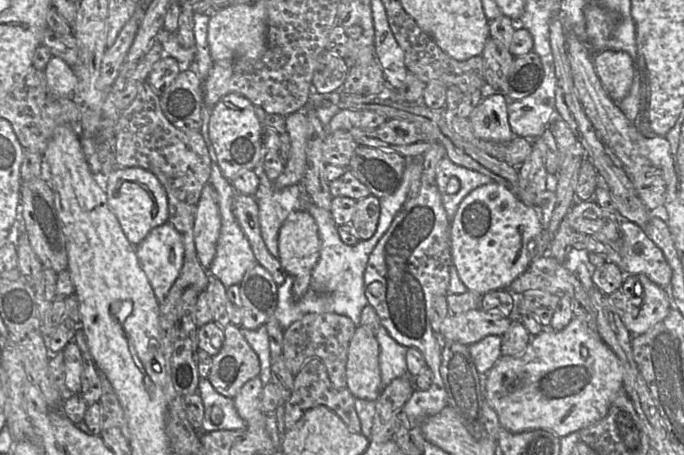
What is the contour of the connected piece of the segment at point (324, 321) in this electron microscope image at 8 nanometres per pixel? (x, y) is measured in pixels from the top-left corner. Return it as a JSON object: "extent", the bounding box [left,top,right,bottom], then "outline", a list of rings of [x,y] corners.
{"extent":[283,313,356,389],"outline":[[[308,313],[300,320],[291,324],[287,329],[283,330],[283,356],[288,369],[295,376],[299,373],[302,366],[312,357],[318,357],[324,363],[328,377],[337,389],[347,387],[346,364],[348,357],[348,349],[350,341],[355,333],[356,326],[352,320],[344,315],[335,313]]]}

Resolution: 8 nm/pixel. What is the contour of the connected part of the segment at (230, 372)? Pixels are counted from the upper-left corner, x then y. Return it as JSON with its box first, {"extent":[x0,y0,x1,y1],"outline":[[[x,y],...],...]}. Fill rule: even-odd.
{"extent":[208,323,260,399],"outline":[[[230,323],[223,329],[225,340],[218,354],[212,356],[208,380],[220,394],[233,399],[246,382],[259,376],[260,361],[241,333],[240,327]]]}

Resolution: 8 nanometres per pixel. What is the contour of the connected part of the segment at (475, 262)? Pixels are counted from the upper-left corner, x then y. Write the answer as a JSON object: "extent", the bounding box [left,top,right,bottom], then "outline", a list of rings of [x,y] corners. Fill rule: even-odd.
{"extent":[450,182,543,295],"outline":[[[490,182],[467,194],[450,222],[451,261],[468,290],[484,295],[493,290],[507,290],[511,283],[529,267],[533,249],[543,227],[534,208],[525,205],[506,186]]]}

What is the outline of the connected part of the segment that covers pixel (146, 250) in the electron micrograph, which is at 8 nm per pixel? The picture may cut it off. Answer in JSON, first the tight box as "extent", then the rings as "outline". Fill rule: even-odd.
{"extent":[134,222,184,304],"outline":[[[166,222],[153,228],[142,242],[134,246],[157,301],[162,304],[183,266],[184,245],[181,235]]]}

